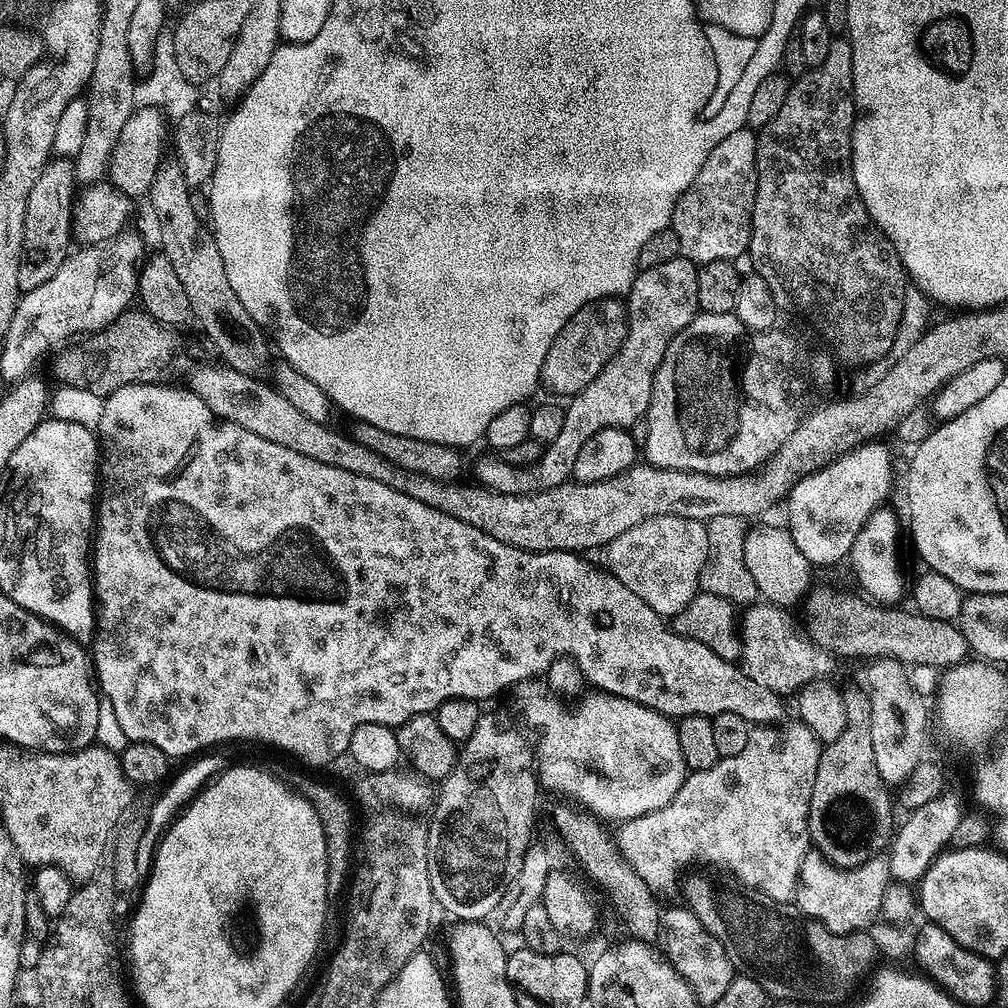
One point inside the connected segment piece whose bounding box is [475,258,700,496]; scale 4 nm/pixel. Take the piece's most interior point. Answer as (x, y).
(663, 300)

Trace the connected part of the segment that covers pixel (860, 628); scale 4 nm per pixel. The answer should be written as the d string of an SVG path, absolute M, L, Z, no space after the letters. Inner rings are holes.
M813 587L802 601L802 628L808 639L836 658L849 656L852 660L863 662L889 658L901 660L913 669L947 670L969 659L970 649L966 638L953 621L924 617L915 610L903 612L903 607L885 606L860 596L843 592L840 588Z

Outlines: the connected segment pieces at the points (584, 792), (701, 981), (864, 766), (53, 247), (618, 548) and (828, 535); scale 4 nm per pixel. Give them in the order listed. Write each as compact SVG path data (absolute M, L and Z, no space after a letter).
M539 679L524 680L521 684L517 684L514 689L516 695L516 708L524 715L524 720L537 732L540 737L537 738L536 744L534 740L534 771L538 777L539 783L544 784L552 792L557 792L560 796L565 796L565 801L571 802L573 805L579 806L584 812L591 814L601 821L616 820L615 822L623 822L633 820L642 814L650 814L654 810L658 810L662 806L666 806L666 802L670 802L674 798L674 794L678 794L678 790L682 786L685 776L688 775L688 767L682 758L682 746L678 746L678 734L676 733L676 724L669 717L663 716L660 712L656 712L653 708L634 702L630 698L622 698L615 696L609 692L601 692L599 690L589 691L587 694L581 695L575 701L577 703L572 709L568 709L563 699L558 696L547 683L541 682Z
M665 907L660 913L660 934L662 937L663 955L682 974L682 978L690 986L697 1005L714 1006L722 994L726 994L734 975L734 969L730 958L726 954L724 944L698 922L691 907L668 908Z
M852 684L843 689L846 706L846 726L839 738L823 745L818 758L818 774L814 774L814 790L810 790L810 810L808 811L808 838L815 851L822 853L830 863L840 868L853 868L870 858L881 855L891 845L894 835L892 808L894 800L888 792L889 785L878 774L874 762L874 741L870 730L872 710L867 687Z
M68 158L53 159L38 174L38 182L30 190L30 198L26 202L26 222L22 230L22 250L18 266L18 286L21 293L42 286L42 282L50 282L54 274L58 274L58 266L69 256L68 240L72 236L72 206L74 203L73 161Z
M655 516L638 522L626 534L618 534L606 546L607 571L634 590L650 610L659 616L676 616L701 591L700 571L708 557L705 521L691 520L681 516Z
M869 442L854 448L845 456L832 460L824 468L819 468L814 474L802 478L788 491L786 505L788 504L788 521L786 527L794 538L794 546L806 554L808 563L813 566L819 564L836 564L840 559L851 553L854 542L868 521L872 513L885 500L888 491L892 488L892 464L888 461L888 452L883 448L883 443Z

